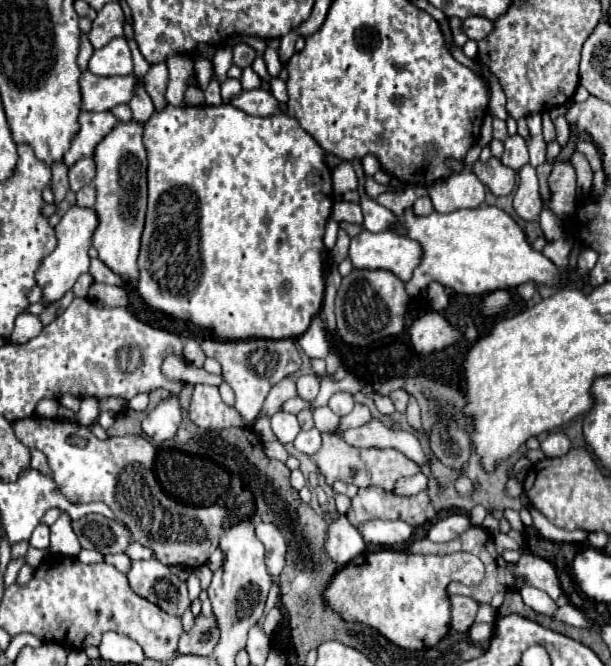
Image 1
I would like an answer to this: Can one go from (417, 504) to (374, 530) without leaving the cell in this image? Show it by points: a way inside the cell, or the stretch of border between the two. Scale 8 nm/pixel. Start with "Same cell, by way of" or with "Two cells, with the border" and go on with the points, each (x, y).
Two cells, with the border (354, 525), (375, 519), (393, 521), (399, 520), (404, 521), (409, 525), (412, 525), (416, 530)

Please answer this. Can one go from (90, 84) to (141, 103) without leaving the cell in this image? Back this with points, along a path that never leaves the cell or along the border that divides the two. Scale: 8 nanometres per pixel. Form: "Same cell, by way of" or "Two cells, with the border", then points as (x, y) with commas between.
Two cells, with the border (129, 104), (129, 101), (131, 101), (133, 95), (135, 95), (137, 87), (142, 82)

